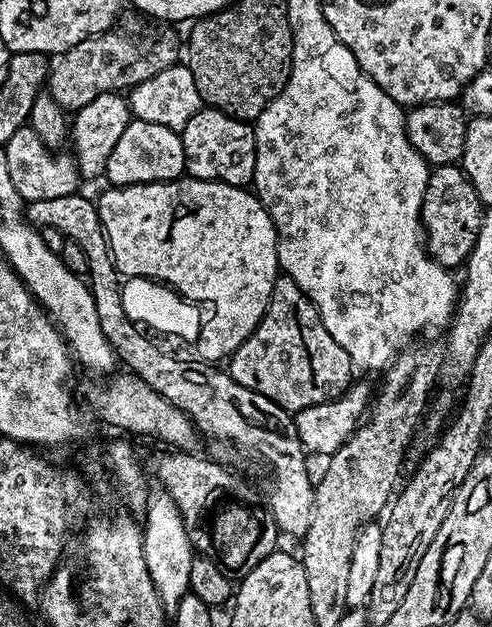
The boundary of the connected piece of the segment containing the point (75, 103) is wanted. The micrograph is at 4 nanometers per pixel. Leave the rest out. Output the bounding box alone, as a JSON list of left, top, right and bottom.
[48,27,180,111]

